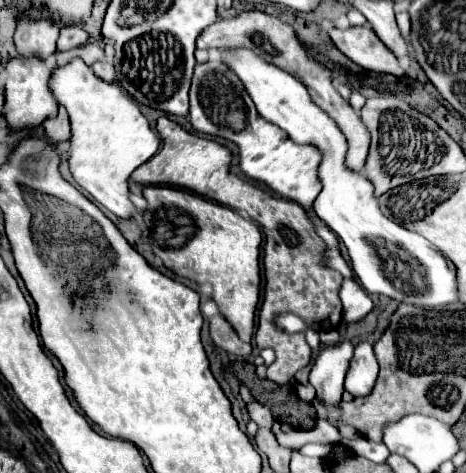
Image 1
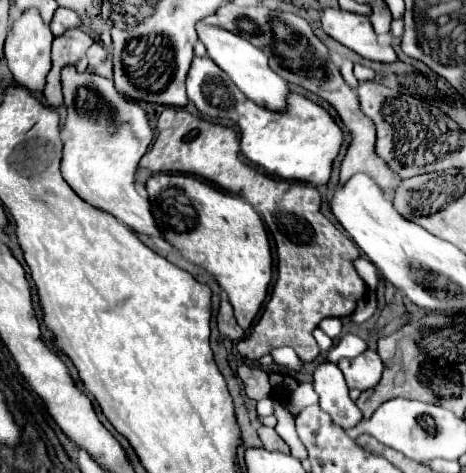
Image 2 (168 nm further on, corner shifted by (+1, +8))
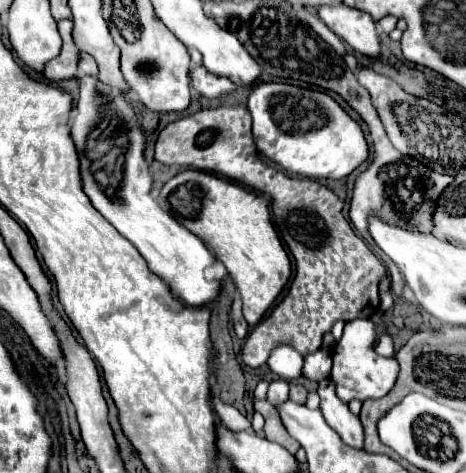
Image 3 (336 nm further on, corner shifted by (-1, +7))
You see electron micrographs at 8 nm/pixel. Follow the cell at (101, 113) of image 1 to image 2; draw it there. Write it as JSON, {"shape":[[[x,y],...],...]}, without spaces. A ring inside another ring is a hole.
{"shape":[[[67,66],[63,70],[63,96],[65,96],[65,104],[67,104],[67,122],[65,122],[67,138],[65,138],[63,160],[61,160],[63,180],[75,190],[75,194],[79,198],[83,198],[93,208],[115,216],[131,232],[161,238],[163,234],[155,224],[149,200],[143,200],[135,190],[135,172],[137,172],[139,160],[145,154],[147,146],[153,142],[153,130],[149,126],[145,110],[141,106],[137,106],[137,102],[123,98],[115,90],[113,80],[91,74],[91,72],[79,74],[73,66]]]}

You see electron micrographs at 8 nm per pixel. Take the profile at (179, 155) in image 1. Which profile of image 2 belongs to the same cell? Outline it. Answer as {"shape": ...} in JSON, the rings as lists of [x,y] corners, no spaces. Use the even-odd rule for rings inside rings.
{"shape":[[[165,108],[157,120],[157,138],[151,146],[151,150],[141,158],[141,166],[149,168],[151,172],[187,172],[195,174],[199,178],[205,178],[223,190],[231,194],[243,196],[255,212],[263,218],[263,222],[269,226],[269,232],[275,240],[277,256],[279,256],[279,278],[275,282],[271,300],[265,306],[265,312],[261,320],[247,332],[243,340],[237,342],[237,350],[247,360],[259,360],[261,356],[269,354],[273,348],[291,346],[303,362],[313,362],[319,356],[319,346],[315,346],[313,330],[319,326],[319,322],[327,316],[345,318],[351,316],[357,300],[365,298],[369,288],[363,282],[363,278],[357,274],[353,260],[361,256],[361,250],[355,246],[351,238],[347,238],[335,224],[321,212],[321,194],[313,184],[305,182],[287,182],[271,178],[269,174],[263,174],[255,170],[253,166],[245,164],[239,158],[239,136],[231,126],[221,126],[203,120],[201,116],[195,116],[181,108]]]}

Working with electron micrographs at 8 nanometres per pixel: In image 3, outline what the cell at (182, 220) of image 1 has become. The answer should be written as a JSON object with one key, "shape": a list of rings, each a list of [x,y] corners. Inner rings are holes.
{"shape":[[[187,169],[161,187],[157,201],[163,203],[185,229],[199,235],[215,253],[215,259],[225,265],[241,293],[243,317],[249,327],[255,327],[291,277],[289,255],[271,223],[267,197],[215,175]]]}

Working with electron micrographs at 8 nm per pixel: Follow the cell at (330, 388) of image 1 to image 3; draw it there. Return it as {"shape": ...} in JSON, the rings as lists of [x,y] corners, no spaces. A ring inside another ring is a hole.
{"shape":[[[331,377],[319,381],[317,393],[321,397],[321,413],[325,421],[339,433],[339,437],[343,437],[347,445],[361,449],[363,447],[363,425],[359,417],[349,411],[347,403],[339,401],[335,393],[335,381],[331,381]]]}

